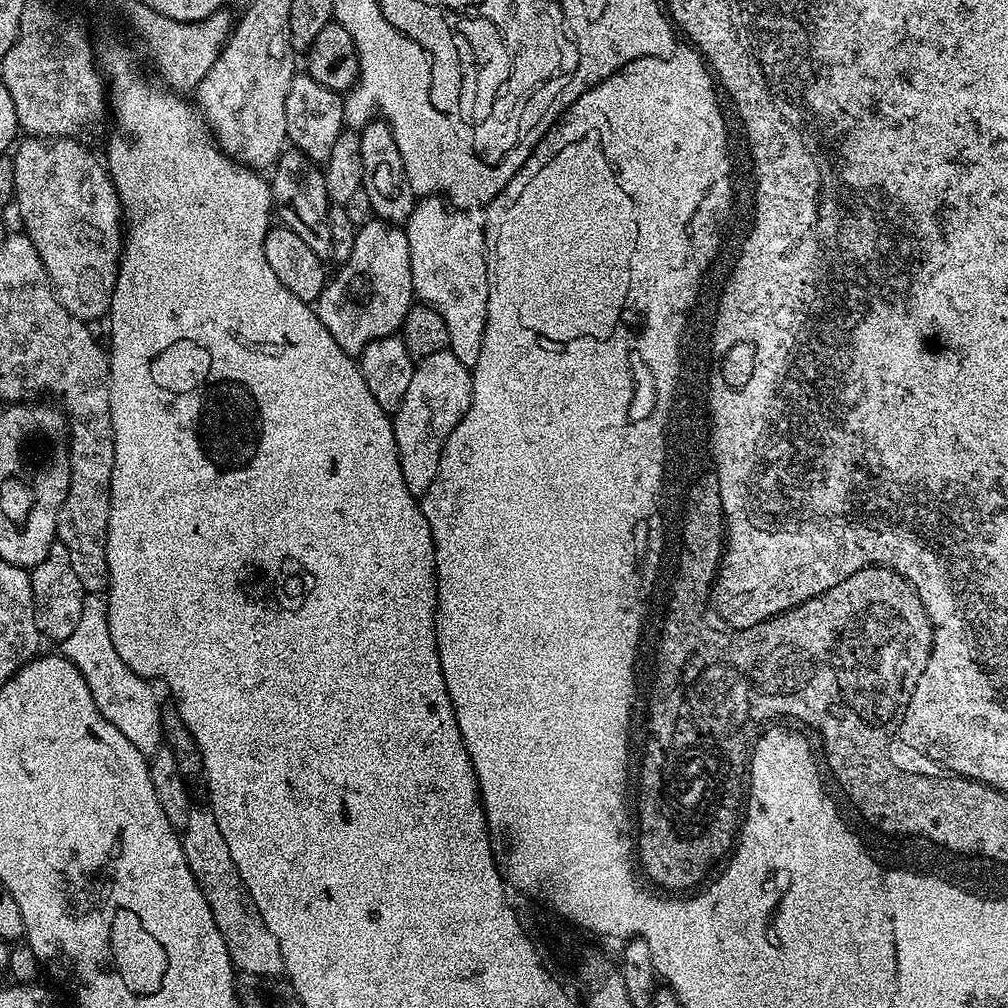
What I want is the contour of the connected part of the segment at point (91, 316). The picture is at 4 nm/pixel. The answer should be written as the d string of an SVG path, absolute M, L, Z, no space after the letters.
M24 138L15 149L12 165L16 183L14 208L20 211L24 235L34 242L34 250L38 250L38 258L42 258L62 306L79 320L93 322L99 316L107 317L112 307L116 275L120 273L122 209L107 167L88 148L91 147L87 143L78 140Z

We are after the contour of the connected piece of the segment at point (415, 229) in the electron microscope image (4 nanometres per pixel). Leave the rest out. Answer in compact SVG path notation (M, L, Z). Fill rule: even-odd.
M425 196L417 199L416 208L406 225L410 250L410 274L413 293L423 303L442 316L449 331L448 348L469 370L475 368L478 354L482 354L482 338L488 317L488 257L486 247L478 242L446 242L446 212L441 197Z

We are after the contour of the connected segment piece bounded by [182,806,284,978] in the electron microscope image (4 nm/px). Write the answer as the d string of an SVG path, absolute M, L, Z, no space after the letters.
M193 806L182 829L182 839L186 862L210 906L210 914L214 914L214 922L218 922L218 930L226 942L233 965L241 973L256 976L252 978L279 977L284 971L282 950L278 950L278 941L262 922L262 914L258 914L258 906L254 906L238 874L238 866L234 866L234 858L230 858L230 846L226 846L226 838L222 838L222 830L218 830L211 808Z

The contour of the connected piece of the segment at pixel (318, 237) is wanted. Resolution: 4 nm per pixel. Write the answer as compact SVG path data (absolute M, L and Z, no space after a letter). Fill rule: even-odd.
M285 150L280 153L280 157L271 169L270 183L274 212L279 223L285 228L294 230L294 234L298 234L298 238L302 238L302 242L306 242L306 246L314 250L314 254L318 254L321 258L331 257L330 222L328 221L330 201L324 173L318 167L317 161L308 160L301 152Z

